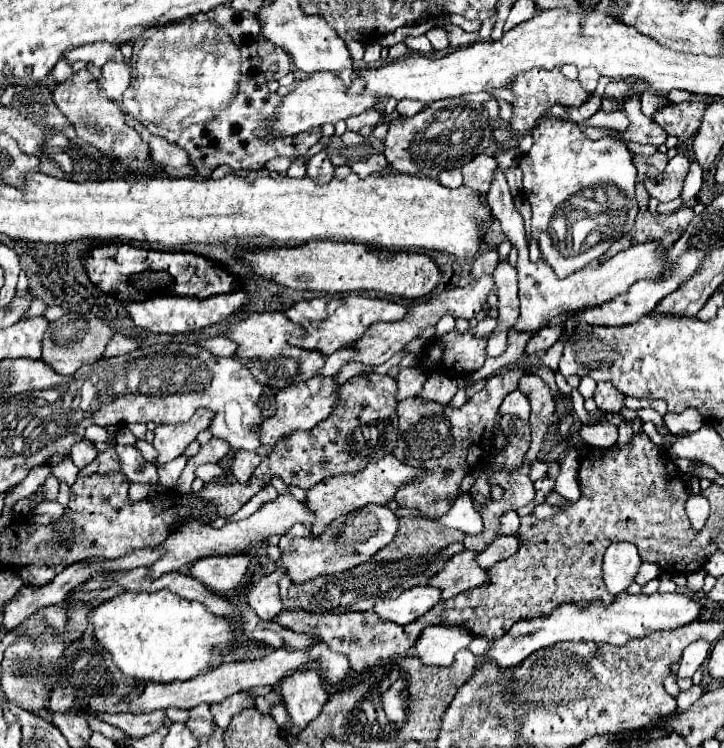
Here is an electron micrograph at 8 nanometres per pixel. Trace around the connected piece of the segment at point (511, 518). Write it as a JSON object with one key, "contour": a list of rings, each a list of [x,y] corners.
{"contour":[[[509,510],[505,512],[501,518],[499,518],[499,528],[497,528],[497,534],[499,536],[511,536],[519,530],[519,516],[515,510]]]}

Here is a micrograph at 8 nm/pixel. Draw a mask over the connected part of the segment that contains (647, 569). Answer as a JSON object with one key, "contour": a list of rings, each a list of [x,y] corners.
{"contour":[[[641,564],[641,568],[639,568],[639,572],[637,572],[637,576],[635,576],[635,582],[639,584],[639,586],[645,586],[649,580],[655,580],[655,578],[659,578],[659,574],[661,574],[661,570],[655,566],[655,564]]]}

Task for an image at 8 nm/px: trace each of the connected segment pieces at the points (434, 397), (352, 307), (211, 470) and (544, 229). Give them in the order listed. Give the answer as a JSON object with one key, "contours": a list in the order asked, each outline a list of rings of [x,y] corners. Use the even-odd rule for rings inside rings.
{"contours":[[[[431,374],[427,382],[423,384],[421,392],[415,396],[425,402],[437,402],[437,404],[447,404],[455,392],[457,392],[457,380],[455,378],[443,378],[443,374]]],[[[345,294],[345,296],[319,296],[311,300],[301,300],[293,304],[285,316],[305,328],[303,338],[293,338],[293,346],[305,348],[305,350],[317,350],[325,356],[333,354],[335,350],[341,350],[345,346],[355,344],[365,330],[375,322],[375,320],[385,320],[385,322],[395,322],[401,320],[407,314],[407,308],[401,304],[395,304],[385,298],[367,298],[359,294]]],[[[201,464],[197,466],[195,474],[197,478],[201,478],[203,482],[209,482],[209,480],[215,480],[219,476],[223,476],[223,466],[221,464]]],[[[543,118],[531,130],[531,134],[535,142],[531,150],[519,160],[519,168],[523,172],[523,188],[533,210],[531,236],[537,238],[541,256],[551,264],[555,274],[559,278],[565,278],[575,270],[585,268],[593,260],[599,260],[615,240],[619,240],[625,232],[631,230],[639,210],[635,200],[637,168],[633,164],[633,154],[625,142],[613,136],[605,136],[601,140],[589,140],[577,124],[567,120]],[[605,212],[609,214],[611,222],[597,222],[595,218]]]]}

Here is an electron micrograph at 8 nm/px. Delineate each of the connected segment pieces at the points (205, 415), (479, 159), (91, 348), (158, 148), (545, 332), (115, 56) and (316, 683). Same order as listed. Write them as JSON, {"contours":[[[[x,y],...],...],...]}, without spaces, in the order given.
{"contours":[[[[197,410],[189,422],[179,422],[179,424],[163,424],[155,428],[155,440],[153,446],[159,452],[157,466],[177,458],[183,454],[183,450],[197,438],[201,430],[207,430],[211,420],[213,420],[211,410]]],[[[485,152],[477,154],[471,162],[467,162],[461,170],[463,170],[463,184],[475,192],[487,192],[491,182],[493,182],[493,174],[497,168],[497,160]]],[[[65,316],[59,320],[49,322],[49,328],[45,332],[43,338],[43,354],[41,360],[51,366],[57,374],[61,376],[71,376],[75,374],[81,366],[85,364],[93,364],[95,360],[99,360],[103,356],[103,350],[107,346],[107,342],[111,340],[113,330],[99,318],[77,318],[77,320],[67,320]]],[[[127,116],[127,122],[129,122],[129,126],[133,126],[141,134],[141,138],[145,142],[149,142],[153,160],[157,164],[165,164],[167,176],[183,176],[183,178],[185,176],[197,176],[197,170],[195,170],[195,166],[191,166],[191,160],[189,160],[185,150],[181,150],[177,144],[167,142],[161,136],[149,134],[149,130],[143,124],[139,124],[133,116]]],[[[546,326],[537,330],[533,336],[531,336],[531,340],[527,342],[527,346],[525,346],[525,352],[527,354],[539,354],[539,352],[545,352],[545,350],[549,350],[553,344],[555,344],[555,340],[560,337],[562,328],[560,326]]],[[[93,42],[93,44],[85,44],[85,46],[77,46],[75,50],[71,50],[67,54],[69,64],[83,60],[83,62],[93,62],[95,66],[103,66],[109,60],[123,60],[121,50],[111,44],[111,42]]],[[[299,670],[283,678],[277,686],[285,710],[291,718],[289,732],[301,732],[311,720],[319,716],[321,706],[327,702],[329,692],[315,670]]]]}

